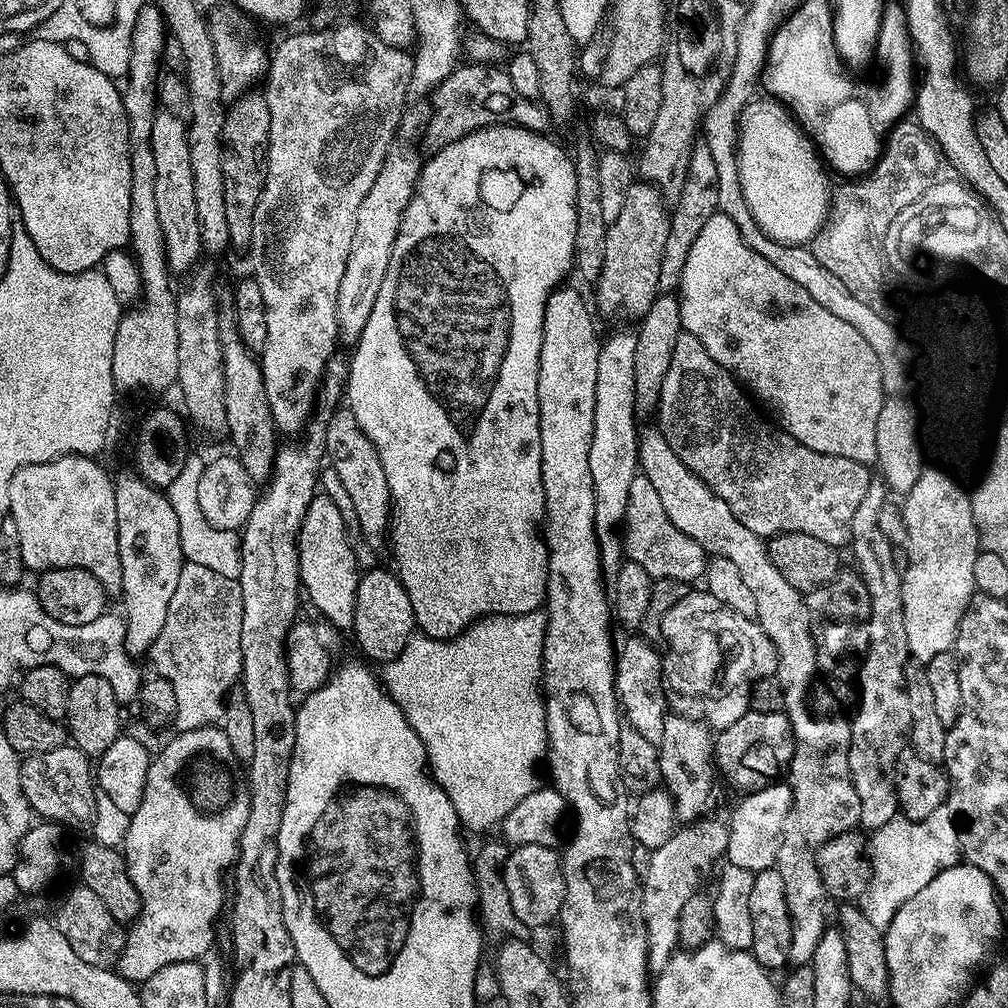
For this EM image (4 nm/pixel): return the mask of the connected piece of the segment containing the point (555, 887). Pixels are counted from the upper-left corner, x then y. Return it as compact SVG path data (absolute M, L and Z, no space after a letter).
M517 844L509 851L502 869L514 915L524 924L525 929L544 928L551 920L553 923L559 917L566 882L562 856L556 848Z

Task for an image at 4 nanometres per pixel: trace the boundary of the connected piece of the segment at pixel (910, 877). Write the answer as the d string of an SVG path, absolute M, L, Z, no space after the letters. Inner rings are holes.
M944 810L930 814L924 820L891 820L886 822L886 826L875 829L871 836L872 873L866 890L862 890L858 907L866 922L883 934L888 931L888 924L896 911L907 900L914 898L914 894L918 894L918 890L922 890L922 886L942 870L961 863L962 857L952 817Z

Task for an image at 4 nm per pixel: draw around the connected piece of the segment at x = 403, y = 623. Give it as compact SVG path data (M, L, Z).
M383 566L365 571L356 587L354 618L350 632L351 635L356 635L356 644L369 656L367 659L380 660L379 662L393 660L398 654L402 654L402 646L406 646L406 642L416 631L410 594L406 594L395 571L388 569L387 572Z

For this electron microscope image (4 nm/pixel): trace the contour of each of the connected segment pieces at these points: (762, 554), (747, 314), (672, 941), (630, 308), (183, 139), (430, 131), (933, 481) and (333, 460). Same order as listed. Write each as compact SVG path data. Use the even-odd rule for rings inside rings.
M652 426L645 432L643 429L638 439L639 471L650 478L666 510L666 518L670 518L682 534L694 538L705 553L734 562L750 594L754 594L754 619L776 651L774 678L784 692L782 711L792 727L796 749L786 773L786 783L792 790L792 805L782 826L774 866L778 874L782 874L782 886L786 886L786 910L792 919L792 945L788 958L793 965L806 964L811 961L814 946L818 946L818 938L824 933L824 903L830 900L816 868L816 849L831 836L851 832L860 823L858 790L854 790L848 765L852 726L847 715L840 716L835 698L816 677L818 653L805 597L782 578L781 571L771 561L765 541L754 534L754 530L746 530L746 526L734 518L734 510L730 510L722 498L715 496L686 466L686 462L670 450L670 442L666 442L659 427Z
M718 210L709 218L694 246L690 246L678 295L681 329L694 334L718 366L735 376L757 401L760 399L776 415L775 423L779 427L810 446L810 450L818 450L818 454L875 465L874 429L878 426L886 389L874 350L870 350L866 338L850 322L842 322L842 318L818 306L798 282L786 278L774 262L755 252L724 212Z
M705 818L685 823L673 831L672 836L662 842L662 846L647 853L648 865L642 868L640 886L640 913L646 934L648 947L648 967L659 974L666 962L677 951L678 914L682 906L694 895L697 895L700 884L700 872L704 872L716 859L723 857L728 850L728 829L725 821Z
M643 182L632 183L630 190L626 190L626 202L618 218L614 218L606 230L602 270L594 285L596 304L602 315L616 316L625 312L639 318L650 310L650 302L654 302L660 292L658 274L662 274L662 250L666 250L671 225L670 208L659 188Z
M163 108L159 109L151 130L151 150L154 153L154 167L157 168L154 198L157 199L159 228L167 248L168 267L178 272L192 267L203 253L201 227L198 226L198 206L195 205L187 123Z
M465 63L458 66L434 90L432 100L432 117L427 117L426 127L422 132L422 140L428 143L429 153L439 152L450 146L450 142L458 142L466 134L479 128L489 128L492 124L516 124L531 132L549 131L550 117L548 109L540 100L522 98L518 90L514 90L514 82L510 82L507 71L494 64Z
M928 466L921 467L918 474L918 480L914 482L914 486L910 486L910 490L903 493L902 500L904 504L899 505L900 516L904 520L906 526L906 538L904 544L908 549L909 564L906 566L900 578L900 585L902 586L902 622L906 626L906 646L908 647L909 657L915 663L928 665L930 658L934 658L934 654L942 654L943 652L952 652L956 643L956 635L958 634L958 626L962 614L966 610L966 606L972 601L973 595L976 592L974 586L974 558L982 551L980 547L980 531L976 528L974 522L974 514L972 513L972 503L968 497L968 492L951 476L948 472L943 472L940 468L928 468Z
M347 406L337 407L328 420L324 451L330 466L338 472L348 497L351 497L366 542L374 549L383 549L383 544L385 547L390 536L392 515L392 495L386 482L386 470L382 470L378 450L372 445L370 438L366 438L362 426L358 426L358 418L354 418Z

